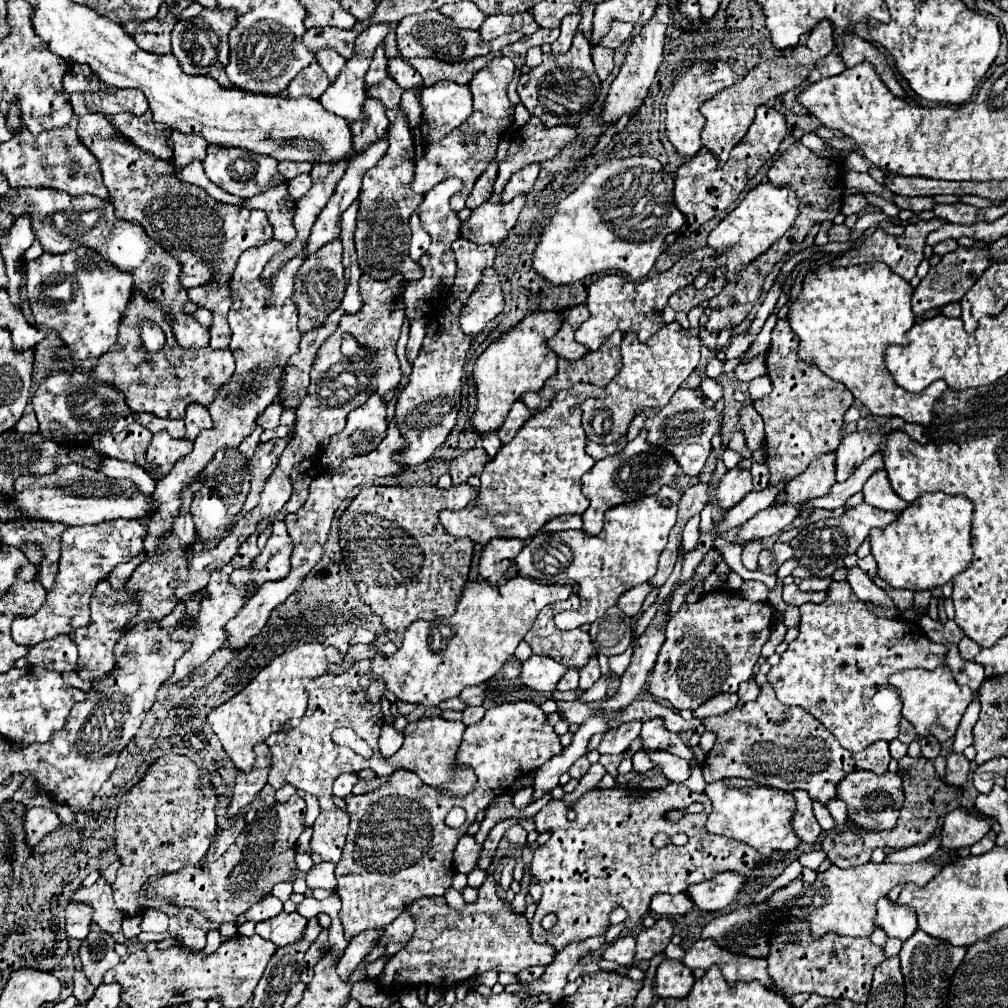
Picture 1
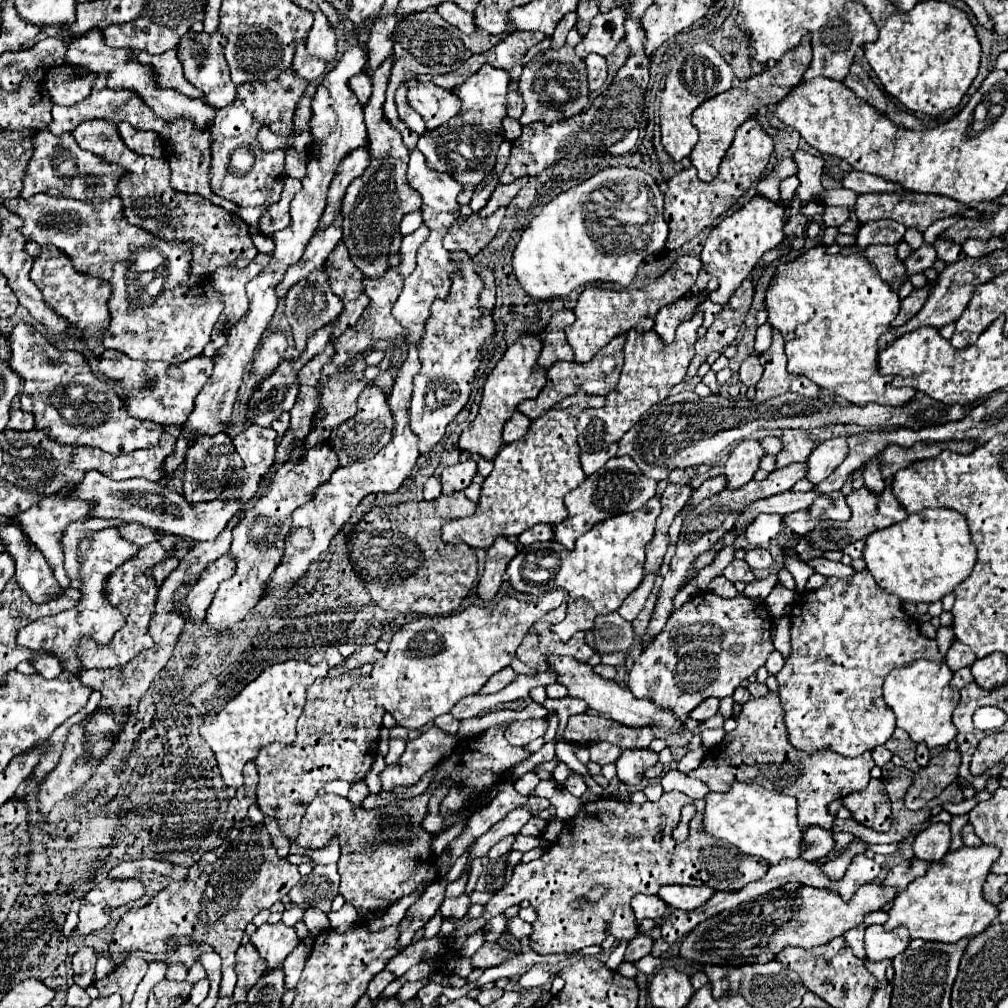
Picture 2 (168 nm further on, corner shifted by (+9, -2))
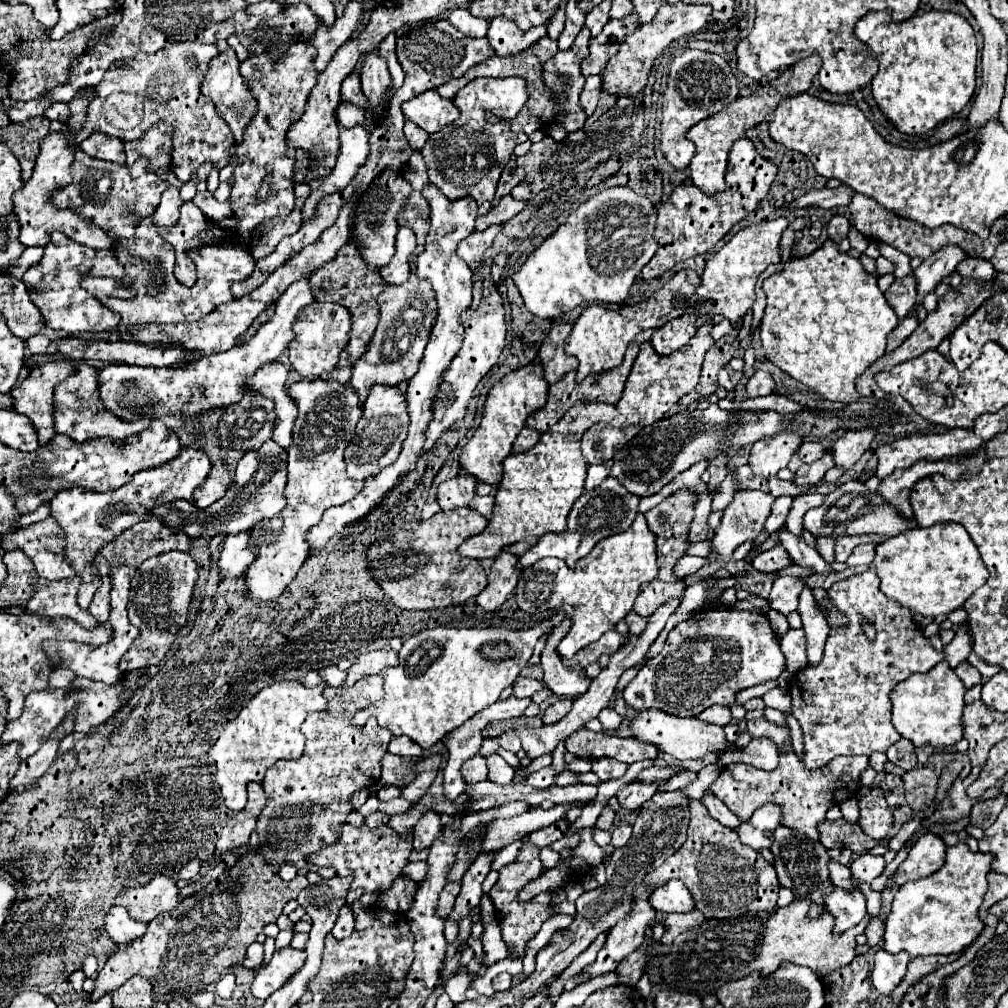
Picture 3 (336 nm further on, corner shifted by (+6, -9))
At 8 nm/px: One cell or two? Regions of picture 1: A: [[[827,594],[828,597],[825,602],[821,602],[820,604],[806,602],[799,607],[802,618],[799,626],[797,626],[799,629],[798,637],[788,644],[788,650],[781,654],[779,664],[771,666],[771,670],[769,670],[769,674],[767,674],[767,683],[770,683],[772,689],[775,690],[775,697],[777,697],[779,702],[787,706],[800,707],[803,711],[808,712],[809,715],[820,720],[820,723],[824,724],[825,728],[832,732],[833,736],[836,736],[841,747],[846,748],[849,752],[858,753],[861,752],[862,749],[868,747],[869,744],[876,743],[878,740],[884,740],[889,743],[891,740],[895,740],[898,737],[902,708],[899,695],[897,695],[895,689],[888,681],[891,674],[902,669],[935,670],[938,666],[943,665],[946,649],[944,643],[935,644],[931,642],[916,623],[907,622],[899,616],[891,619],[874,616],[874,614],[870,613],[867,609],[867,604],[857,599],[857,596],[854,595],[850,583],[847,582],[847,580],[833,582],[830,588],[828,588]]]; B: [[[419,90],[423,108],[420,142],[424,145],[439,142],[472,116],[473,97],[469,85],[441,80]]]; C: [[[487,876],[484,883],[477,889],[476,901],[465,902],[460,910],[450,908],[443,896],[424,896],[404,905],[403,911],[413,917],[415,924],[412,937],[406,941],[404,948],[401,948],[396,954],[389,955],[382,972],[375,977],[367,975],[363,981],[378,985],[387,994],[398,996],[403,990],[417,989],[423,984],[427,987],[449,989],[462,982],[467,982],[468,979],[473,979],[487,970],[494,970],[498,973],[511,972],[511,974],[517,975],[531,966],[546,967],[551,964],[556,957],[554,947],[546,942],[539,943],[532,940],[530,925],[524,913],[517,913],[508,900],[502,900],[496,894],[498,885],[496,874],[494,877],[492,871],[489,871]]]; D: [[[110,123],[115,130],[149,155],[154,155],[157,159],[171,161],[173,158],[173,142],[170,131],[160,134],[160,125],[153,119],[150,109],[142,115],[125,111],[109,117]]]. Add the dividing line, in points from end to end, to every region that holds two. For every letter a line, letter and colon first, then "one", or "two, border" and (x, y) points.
A: one
B: one
C: one
D: one

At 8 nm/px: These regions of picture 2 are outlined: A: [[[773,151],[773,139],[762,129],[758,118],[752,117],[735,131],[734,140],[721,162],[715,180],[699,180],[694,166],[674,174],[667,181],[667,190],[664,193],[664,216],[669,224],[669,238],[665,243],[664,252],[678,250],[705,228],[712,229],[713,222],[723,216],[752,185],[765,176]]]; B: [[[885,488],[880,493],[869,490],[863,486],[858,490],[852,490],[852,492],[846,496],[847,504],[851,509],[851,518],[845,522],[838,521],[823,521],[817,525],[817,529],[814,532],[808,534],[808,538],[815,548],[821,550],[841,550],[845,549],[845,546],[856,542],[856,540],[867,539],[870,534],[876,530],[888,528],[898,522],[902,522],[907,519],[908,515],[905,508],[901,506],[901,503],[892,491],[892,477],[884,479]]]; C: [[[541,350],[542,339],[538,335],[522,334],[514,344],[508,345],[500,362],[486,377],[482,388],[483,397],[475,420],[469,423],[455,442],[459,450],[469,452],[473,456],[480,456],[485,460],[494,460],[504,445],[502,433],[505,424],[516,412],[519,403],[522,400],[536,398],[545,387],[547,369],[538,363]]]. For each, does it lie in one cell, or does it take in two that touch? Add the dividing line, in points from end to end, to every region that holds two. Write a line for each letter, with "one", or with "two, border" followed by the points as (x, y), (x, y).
A: one
B: one
C: one

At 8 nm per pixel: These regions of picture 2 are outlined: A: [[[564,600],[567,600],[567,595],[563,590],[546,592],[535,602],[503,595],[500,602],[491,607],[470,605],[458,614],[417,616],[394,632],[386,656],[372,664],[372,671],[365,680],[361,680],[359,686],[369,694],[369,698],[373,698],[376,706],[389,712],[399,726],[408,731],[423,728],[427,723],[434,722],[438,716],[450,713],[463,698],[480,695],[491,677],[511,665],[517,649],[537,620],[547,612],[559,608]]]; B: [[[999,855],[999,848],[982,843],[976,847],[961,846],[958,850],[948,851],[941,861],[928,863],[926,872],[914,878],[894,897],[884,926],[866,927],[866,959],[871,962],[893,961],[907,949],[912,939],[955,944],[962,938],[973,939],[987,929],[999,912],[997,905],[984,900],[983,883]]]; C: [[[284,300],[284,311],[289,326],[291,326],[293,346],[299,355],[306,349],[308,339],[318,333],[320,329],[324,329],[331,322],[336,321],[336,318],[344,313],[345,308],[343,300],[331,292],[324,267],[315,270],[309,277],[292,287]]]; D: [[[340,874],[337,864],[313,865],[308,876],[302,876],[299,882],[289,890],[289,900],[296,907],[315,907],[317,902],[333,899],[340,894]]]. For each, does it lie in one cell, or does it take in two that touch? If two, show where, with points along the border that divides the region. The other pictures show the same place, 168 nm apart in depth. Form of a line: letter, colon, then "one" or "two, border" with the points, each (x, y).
A: one
B: two, border (883, 927), (889, 930), (902, 925), (907, 930), (911, 939)
C: one
D: one

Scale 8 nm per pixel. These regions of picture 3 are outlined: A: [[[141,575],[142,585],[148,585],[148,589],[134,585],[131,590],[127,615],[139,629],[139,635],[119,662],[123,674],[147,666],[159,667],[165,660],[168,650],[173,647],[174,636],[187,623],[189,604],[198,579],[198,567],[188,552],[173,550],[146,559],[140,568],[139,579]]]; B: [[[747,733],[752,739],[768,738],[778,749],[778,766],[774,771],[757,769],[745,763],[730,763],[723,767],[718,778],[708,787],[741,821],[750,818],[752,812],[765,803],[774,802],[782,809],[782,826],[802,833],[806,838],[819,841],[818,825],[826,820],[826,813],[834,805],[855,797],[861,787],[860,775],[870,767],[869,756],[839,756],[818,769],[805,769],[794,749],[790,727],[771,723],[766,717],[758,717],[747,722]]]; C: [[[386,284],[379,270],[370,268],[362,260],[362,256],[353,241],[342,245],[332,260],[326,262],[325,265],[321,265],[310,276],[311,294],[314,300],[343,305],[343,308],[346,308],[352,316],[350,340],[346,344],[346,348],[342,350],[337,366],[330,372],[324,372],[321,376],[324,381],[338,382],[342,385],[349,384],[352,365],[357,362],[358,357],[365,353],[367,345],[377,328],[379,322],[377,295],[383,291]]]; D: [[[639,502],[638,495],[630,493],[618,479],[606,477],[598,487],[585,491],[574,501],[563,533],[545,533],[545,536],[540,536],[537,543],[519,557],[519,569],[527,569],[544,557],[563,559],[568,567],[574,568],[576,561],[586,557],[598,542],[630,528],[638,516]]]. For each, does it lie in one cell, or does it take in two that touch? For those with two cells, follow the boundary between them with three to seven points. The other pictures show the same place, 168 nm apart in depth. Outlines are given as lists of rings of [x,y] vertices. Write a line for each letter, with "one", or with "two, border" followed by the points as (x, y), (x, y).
A: one
B: one
C: one
D: one

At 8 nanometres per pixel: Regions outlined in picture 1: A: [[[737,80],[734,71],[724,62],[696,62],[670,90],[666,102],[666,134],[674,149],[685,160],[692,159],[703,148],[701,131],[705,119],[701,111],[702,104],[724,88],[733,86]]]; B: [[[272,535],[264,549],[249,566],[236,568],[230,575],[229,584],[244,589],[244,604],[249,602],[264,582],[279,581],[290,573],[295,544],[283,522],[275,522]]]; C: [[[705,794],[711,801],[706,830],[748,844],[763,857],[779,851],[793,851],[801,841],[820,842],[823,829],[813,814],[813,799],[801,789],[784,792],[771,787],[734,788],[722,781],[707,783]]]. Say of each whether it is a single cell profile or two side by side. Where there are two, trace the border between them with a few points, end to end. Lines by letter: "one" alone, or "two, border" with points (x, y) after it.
A: one
B: one
C: two, border (791, 793), (795, 802), (795, 812), (791, 821), (791, 828), (801, 840)

